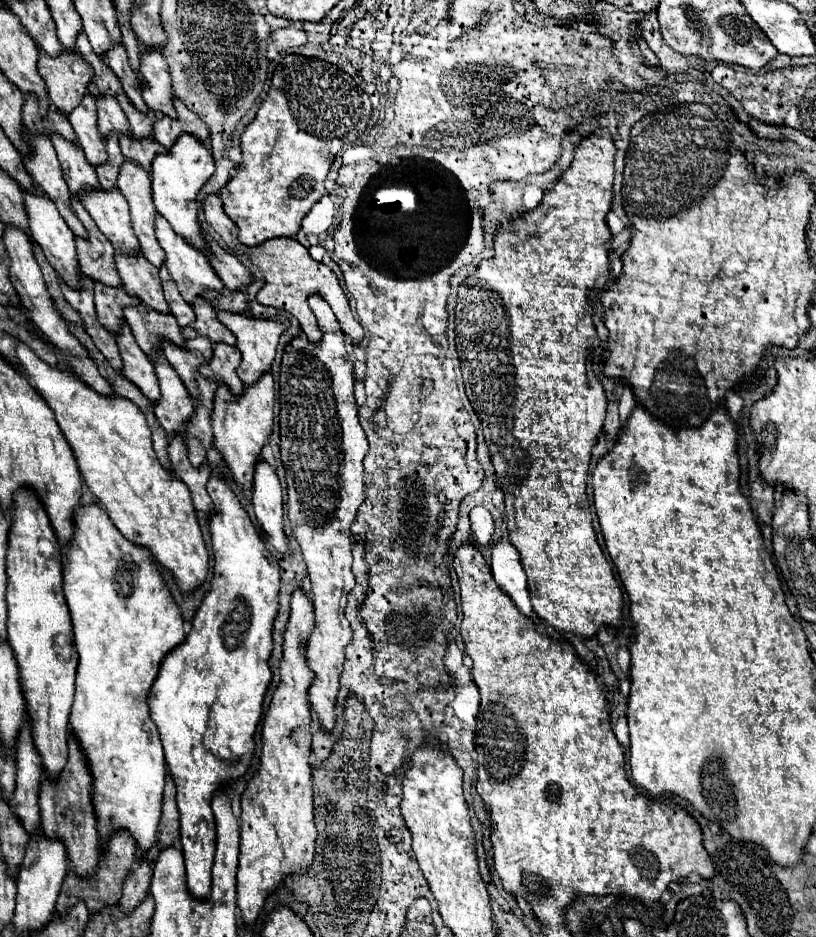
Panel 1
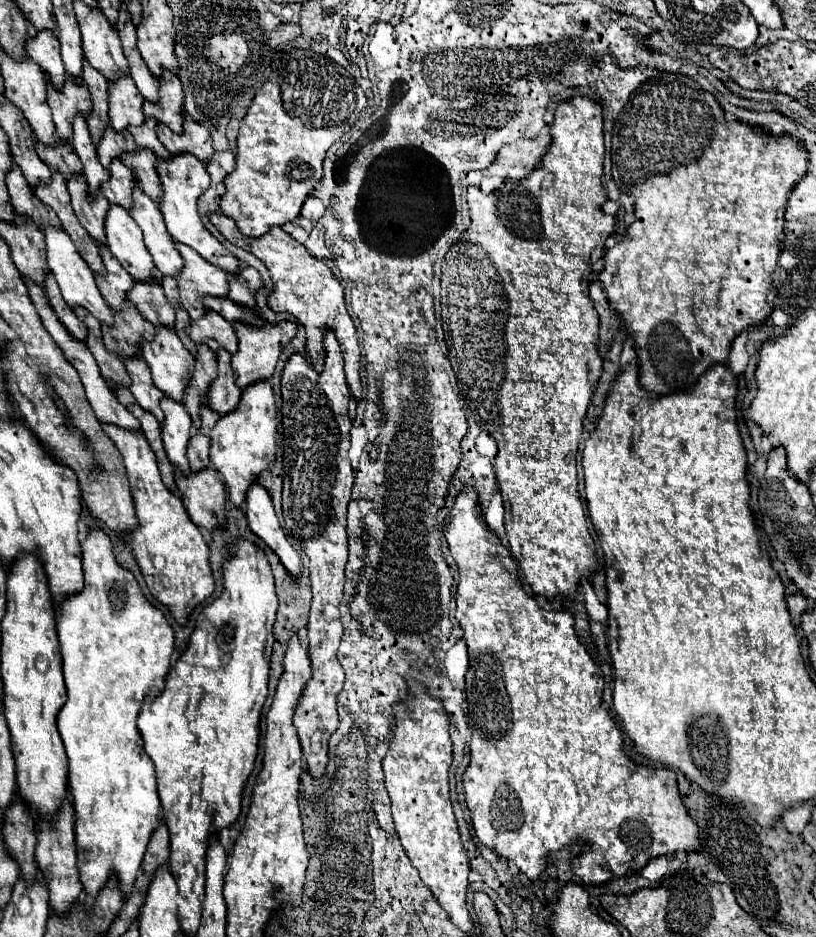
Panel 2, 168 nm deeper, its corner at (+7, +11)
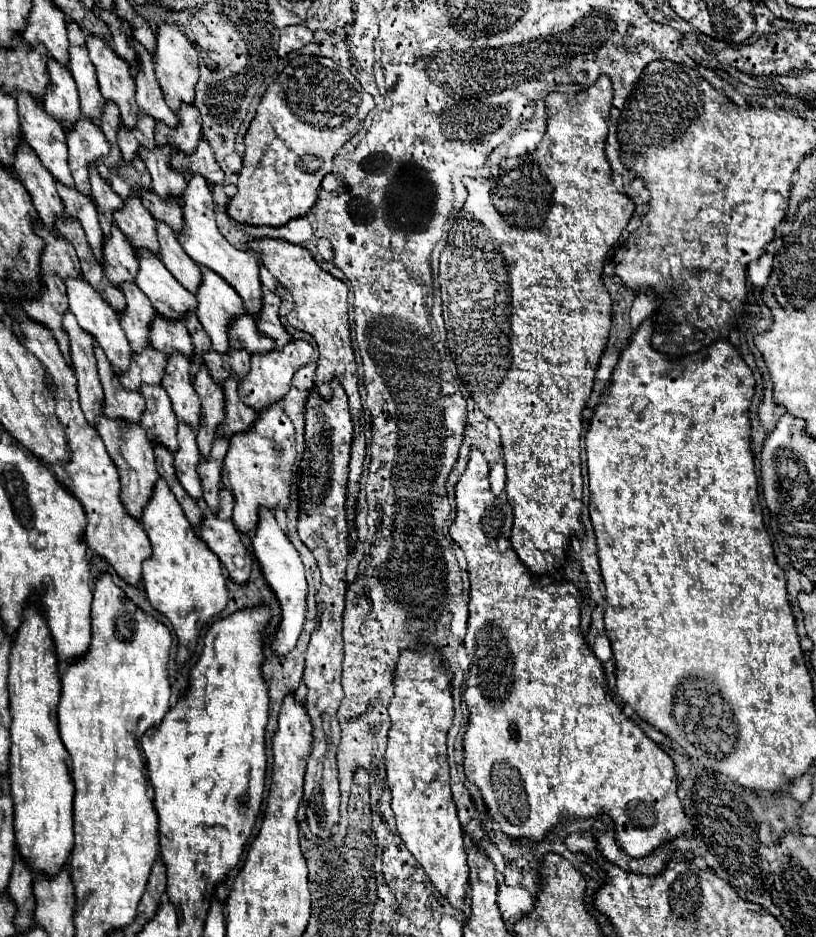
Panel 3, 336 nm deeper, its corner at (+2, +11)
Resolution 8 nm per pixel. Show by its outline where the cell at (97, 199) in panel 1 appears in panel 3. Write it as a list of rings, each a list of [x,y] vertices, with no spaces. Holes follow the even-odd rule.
[[[140,253],[138,261],[140,271],[136,275],[136,285],[152,301],[156,313],[168,321],[184,321],[186,313],[198,307],[196,295],[178,285],[164,263],[152,253]]]

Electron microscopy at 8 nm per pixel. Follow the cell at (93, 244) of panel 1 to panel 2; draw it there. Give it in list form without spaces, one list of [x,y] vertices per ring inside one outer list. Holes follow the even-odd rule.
[[[99,245],[99,253],[105,263],[105,273],[95,273],[97,287],[111,309],[121,309],[121,301],[125,299],[125,293],[133,287],[133,277],[109,253],[107,245]]]

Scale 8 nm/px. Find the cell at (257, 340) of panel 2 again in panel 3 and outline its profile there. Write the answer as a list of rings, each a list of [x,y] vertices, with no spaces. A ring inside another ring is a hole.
[[[290,341],[284,349],[274,349],[266,355],[252,355],[252,367],[250,367],[250,373],[242,379],[242,385],[238,389],[238,395],[242,397],[242,403],[250,405],[256,413],[262,413],[264,409],[268,409],[270,405],[278,403],[284,399],[284,395],[288,393],[290,385],[292,385],[292,377],[294,373],[308,365],[314,357],[314,349],[308,341]]]

